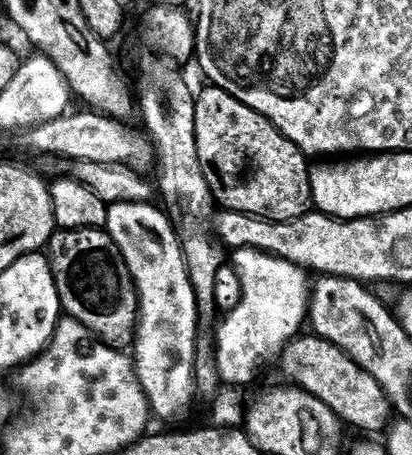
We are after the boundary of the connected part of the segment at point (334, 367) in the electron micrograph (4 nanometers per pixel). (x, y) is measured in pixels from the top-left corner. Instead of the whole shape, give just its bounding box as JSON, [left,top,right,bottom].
[282,337,394,436]

